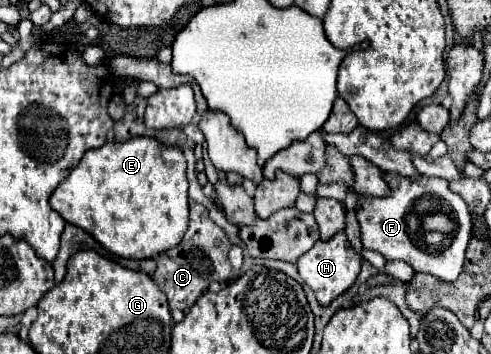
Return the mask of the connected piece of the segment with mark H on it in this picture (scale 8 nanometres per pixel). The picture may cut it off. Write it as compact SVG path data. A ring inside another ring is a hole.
M337 232L327 242L317 240L315 246L297 260L295 266L301 274L301 278L305 280L305 284L315 292L319 304L329 306L331 300L335 300L339 294L349 290L353 286L353 282L357 280L359 270L361 270L361 256L351 248L347 236L343 232Z

